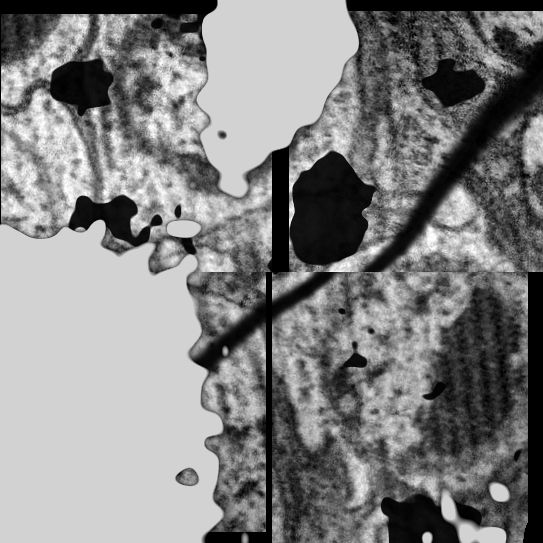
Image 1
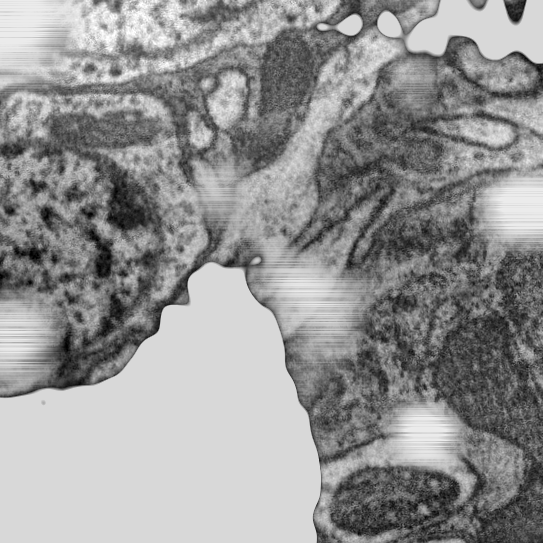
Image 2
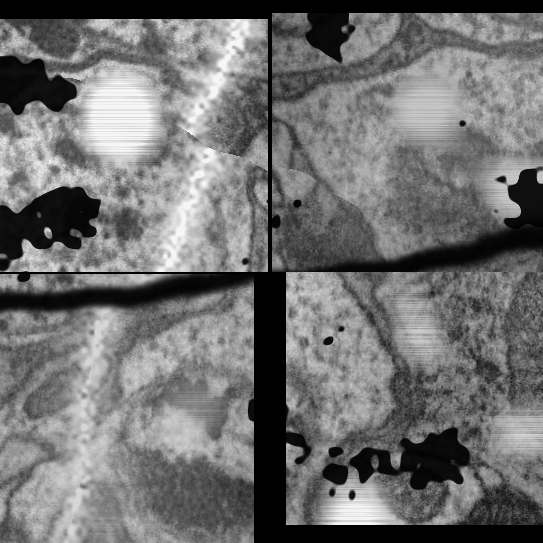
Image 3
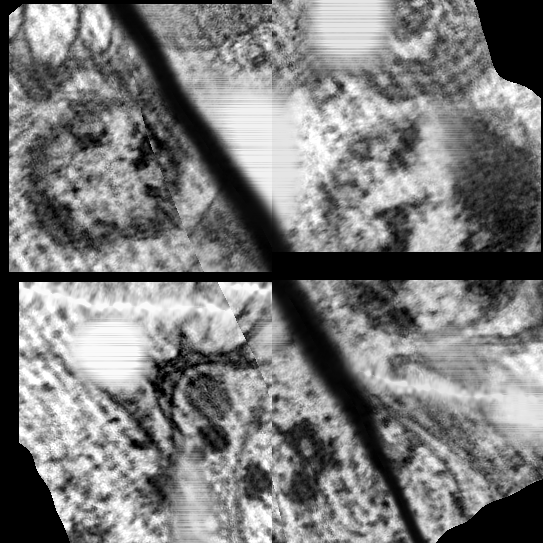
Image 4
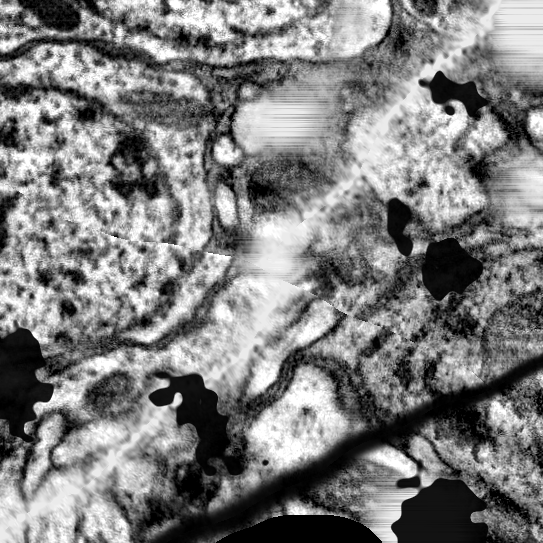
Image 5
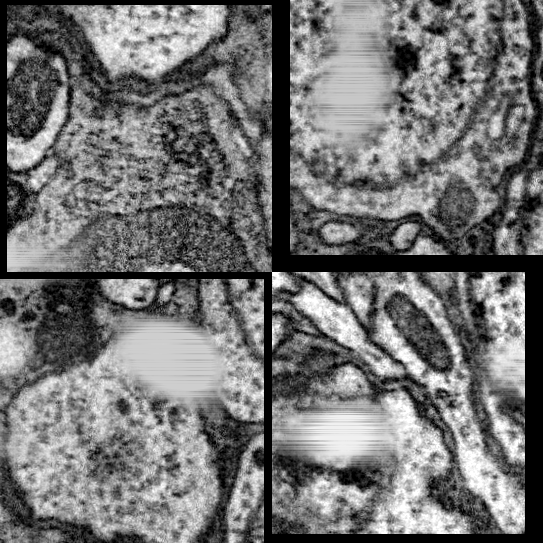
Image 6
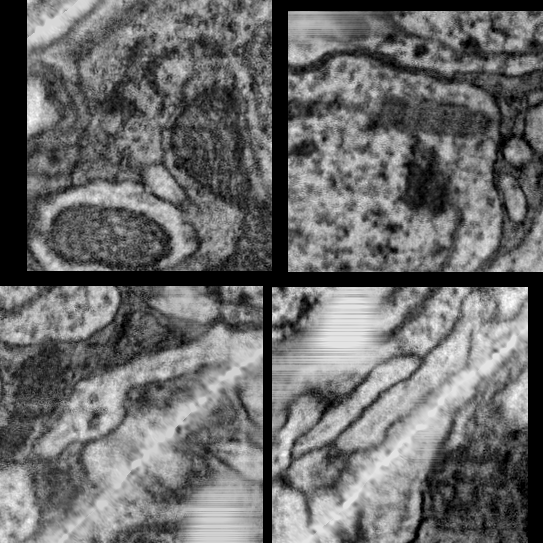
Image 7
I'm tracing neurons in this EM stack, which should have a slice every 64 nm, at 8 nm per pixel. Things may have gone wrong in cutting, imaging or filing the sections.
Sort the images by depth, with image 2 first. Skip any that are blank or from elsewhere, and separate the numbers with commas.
2, 7, 5, 6, 3, 4, 1

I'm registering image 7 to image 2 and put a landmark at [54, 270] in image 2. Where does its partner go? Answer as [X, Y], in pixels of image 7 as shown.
[339, 240]

